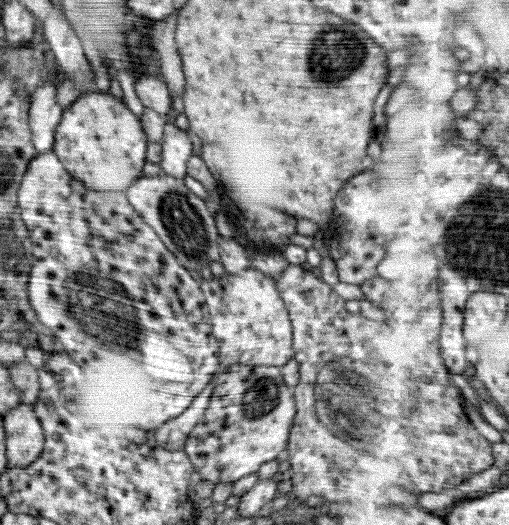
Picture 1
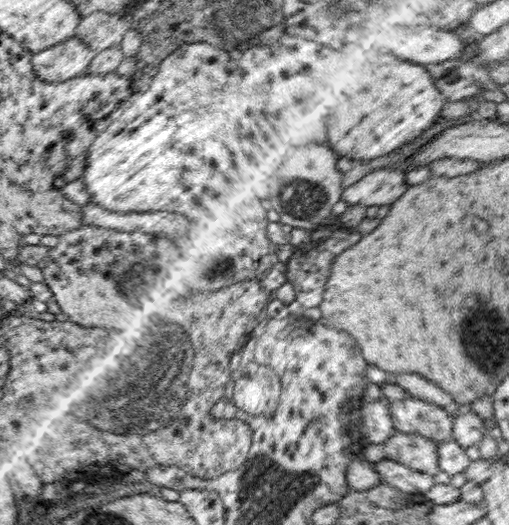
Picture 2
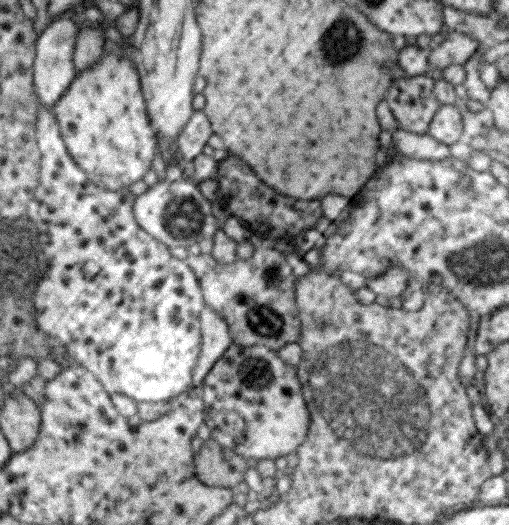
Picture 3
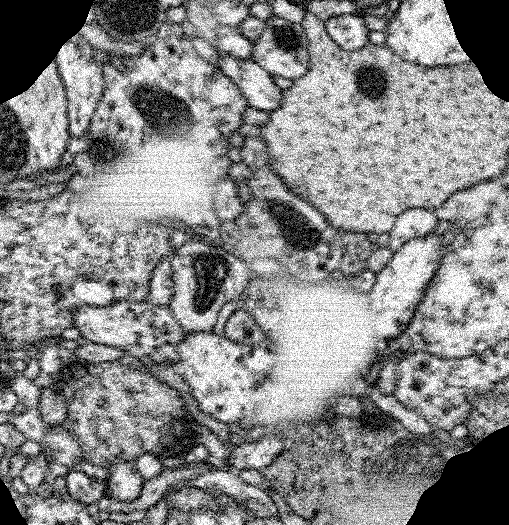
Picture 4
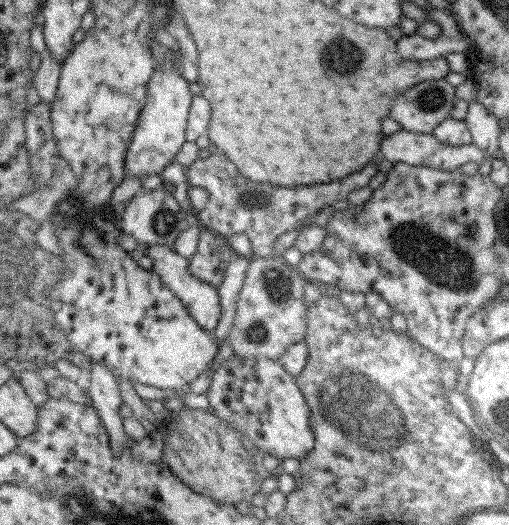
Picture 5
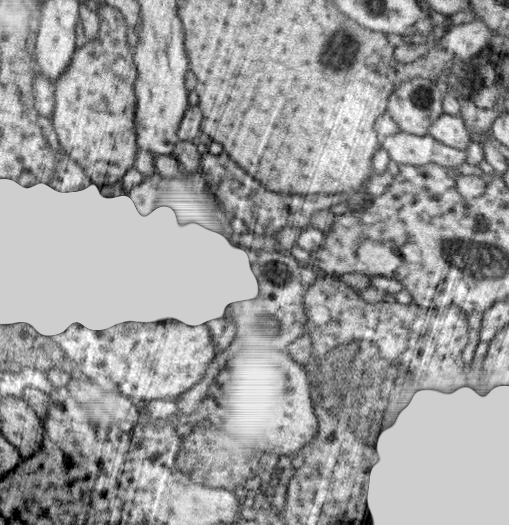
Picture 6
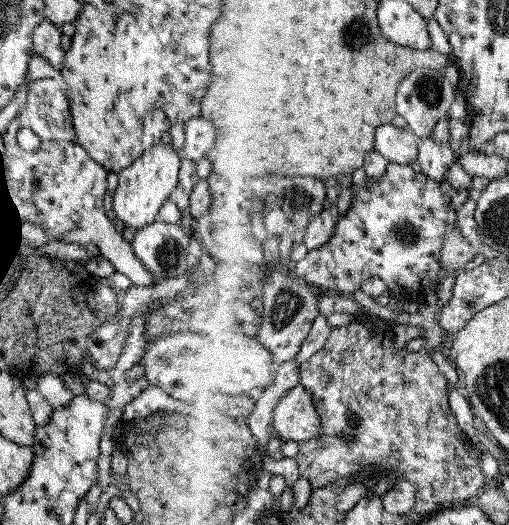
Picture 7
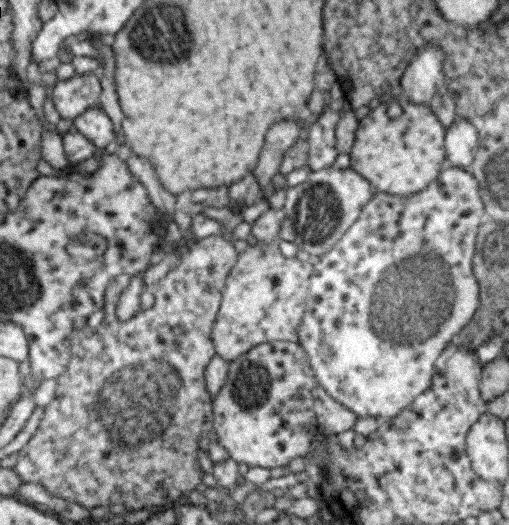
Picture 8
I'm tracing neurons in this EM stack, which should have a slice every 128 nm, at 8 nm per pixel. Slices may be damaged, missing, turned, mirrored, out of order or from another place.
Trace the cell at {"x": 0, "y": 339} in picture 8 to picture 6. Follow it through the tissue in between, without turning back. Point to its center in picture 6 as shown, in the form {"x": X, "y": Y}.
{"x": 496, "y": 317}

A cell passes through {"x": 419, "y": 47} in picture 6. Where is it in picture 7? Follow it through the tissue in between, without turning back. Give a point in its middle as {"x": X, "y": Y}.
{"x": 401, "y": 23}

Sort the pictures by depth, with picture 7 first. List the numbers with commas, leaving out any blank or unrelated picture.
7, 4, 5, 6, 3, 2, 1, 8

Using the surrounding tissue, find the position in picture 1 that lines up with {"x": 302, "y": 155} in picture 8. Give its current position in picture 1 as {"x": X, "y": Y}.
{"x": 191, "y": 162}

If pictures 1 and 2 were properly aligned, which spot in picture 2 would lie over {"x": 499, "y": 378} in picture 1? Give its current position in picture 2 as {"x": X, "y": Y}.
{"x": 143, "y": 516}

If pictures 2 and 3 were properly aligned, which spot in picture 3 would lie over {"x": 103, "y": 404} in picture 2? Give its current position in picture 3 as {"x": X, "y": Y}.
{"x": 401, "y": 427}

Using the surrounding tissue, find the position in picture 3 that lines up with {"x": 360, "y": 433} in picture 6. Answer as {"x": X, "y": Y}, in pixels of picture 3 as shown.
{"x": 356, "y": 435}

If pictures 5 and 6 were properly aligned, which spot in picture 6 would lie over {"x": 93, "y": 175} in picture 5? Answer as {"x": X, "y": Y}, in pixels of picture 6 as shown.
{"x": 95, "y": 168}

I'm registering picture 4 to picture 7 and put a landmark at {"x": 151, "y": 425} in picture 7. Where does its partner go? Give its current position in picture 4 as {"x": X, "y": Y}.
{"x": 188, "y": 427}

